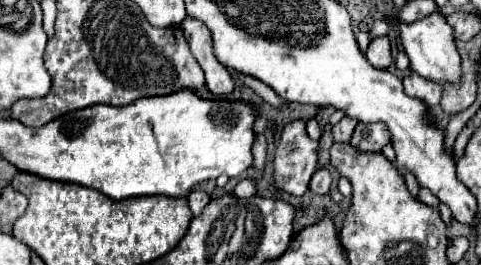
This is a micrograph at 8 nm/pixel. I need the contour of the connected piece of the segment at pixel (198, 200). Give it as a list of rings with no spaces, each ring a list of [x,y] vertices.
[[[191,191],[187,195],[187,201],[189,201],[189,207],[191,207],[191,213],[199,215],[203,211],[203,207],[211,201],[211,197],[205,191]]]

